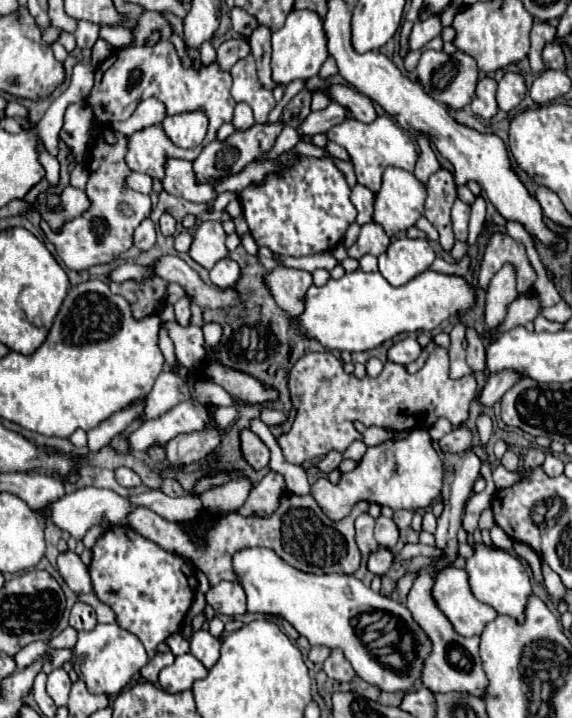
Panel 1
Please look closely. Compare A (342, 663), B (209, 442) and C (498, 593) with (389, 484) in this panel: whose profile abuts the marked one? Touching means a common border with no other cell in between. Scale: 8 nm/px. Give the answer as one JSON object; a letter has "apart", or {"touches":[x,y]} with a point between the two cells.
{"A":"apart","B":"apart","C":"apart"}

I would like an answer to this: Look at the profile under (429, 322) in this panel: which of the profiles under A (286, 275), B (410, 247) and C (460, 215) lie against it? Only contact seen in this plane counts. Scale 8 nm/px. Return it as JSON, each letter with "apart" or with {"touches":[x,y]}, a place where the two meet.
{"A":{"touches":[303,303]},"B":{"touches":[403,283]},"C":"apart"}

